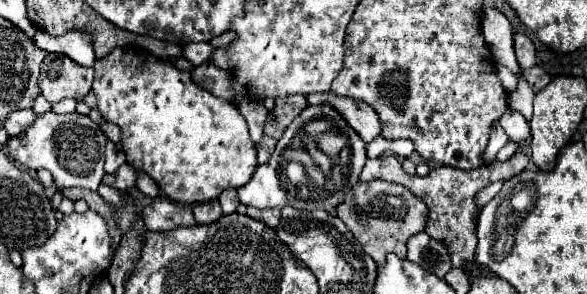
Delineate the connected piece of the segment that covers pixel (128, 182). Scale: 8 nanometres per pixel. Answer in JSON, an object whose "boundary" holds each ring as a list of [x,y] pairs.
{"boundary":[[[124,163],[114,175],[106,175],[102,181],[104,185],[116,187],[120,191],[130,191],[136,185],[136,171],[128,163]]]}

